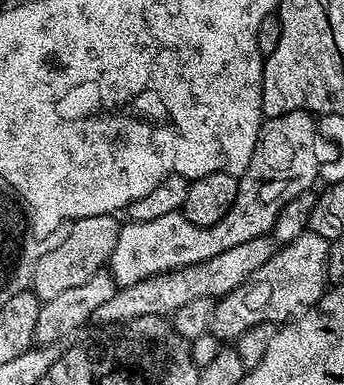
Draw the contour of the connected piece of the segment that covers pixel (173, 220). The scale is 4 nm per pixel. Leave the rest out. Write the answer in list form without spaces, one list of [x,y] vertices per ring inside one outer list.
[[[290,111],[286,115],[267,118],[261,124],[250,167],[239,174],[238,199],[234,199],[234,207],[230,207],[228,214],[218,223],[201,229],[190,223],[183,212],[121,224],[110,262],[112,280],[120,287],[133,285],[159,273],[214,259],[214,255],[222,255],[222,251],[230,251],[230,247],[238,247],[238,243],[250,243],[250,239],[271,234],[286,203],[309,192],[316,176],[321,176],[322,160],[316,154],[316,137],[317,118],[306,111]]]

